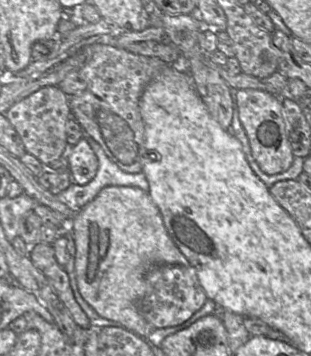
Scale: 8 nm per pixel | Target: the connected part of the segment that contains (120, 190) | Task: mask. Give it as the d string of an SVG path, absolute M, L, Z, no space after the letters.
M132 186L104 187L74 215L69 226L76 244L76 282L83 299L102 318L117 322L138 337L148 339L155 328L143 318L138 308L144 294L146 272L156 265L190 266L167 232L162 215L148 192Z

